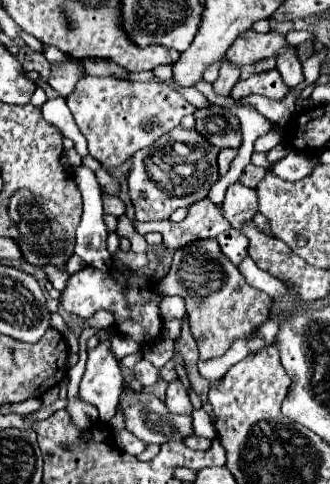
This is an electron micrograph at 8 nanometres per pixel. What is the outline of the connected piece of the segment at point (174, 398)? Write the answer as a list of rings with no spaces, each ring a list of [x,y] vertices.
[[[171,381],[167,387],[167,399],[165,399],[165,407],[169,409],[169,413],[177,413],[177,415],[191,415],[193,405],[189,401],[187,391],[183,389],[183,385],[179,381]]]

